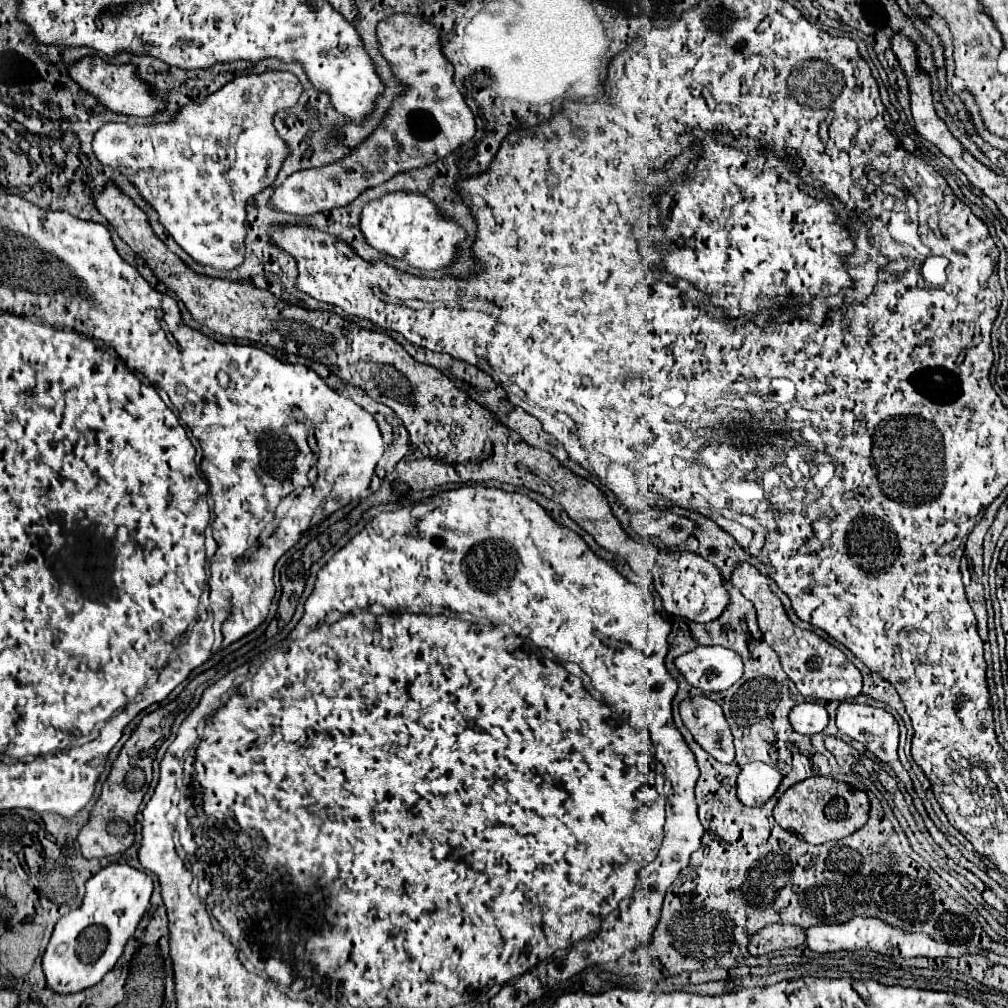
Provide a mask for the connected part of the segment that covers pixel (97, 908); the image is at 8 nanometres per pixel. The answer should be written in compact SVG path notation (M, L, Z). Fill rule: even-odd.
M108 864L92 876L86 882L82 906L60 918L42 954L46 986L56 994L74 994L100 982L118 962L124 944L148 910L150 894L152 878L126 864Z

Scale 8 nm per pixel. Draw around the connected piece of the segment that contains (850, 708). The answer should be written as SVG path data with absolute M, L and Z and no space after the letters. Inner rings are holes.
M842 702L842 704L838 706L838 712L836 712L836 726L838 726L838 730L840 730L842 734L846 734L846 736L850 736L850 738L854 738L854 740L858 740L858 742L862 742L876 758L880 758L882 762L886 762L886 764L898 774L898 778L906 784L908 794L914 798L914 804L916 804L918 812L922 814L922 802L918 800L918 796L916 796L916 792L914 792L912 778L908 776L906 768L900 764L898 754L896 754L896 750L898 750L898 722L896 722L896 718L894 718L890 712L882 710L882 708L874 708L874 706L868 706L868 704Z

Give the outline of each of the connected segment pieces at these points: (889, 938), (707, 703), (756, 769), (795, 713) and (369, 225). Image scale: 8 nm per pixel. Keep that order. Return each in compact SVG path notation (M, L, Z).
M856 916L844 924L830 924L830 926L812 926L806 930L808 940L806 946L814 952L838 952L838 950L860 950L868 948L880 954L888 954L902 958L912 956L926 956L926 958L938 958L944 956L944 948L940 950L940 944L930 938L928 934L908 934L900 928L888 926L876 918L862 918Z
M692 696L680 702L680 718L692 732L694 740L718 762L730 764L734 760L732 732L724 718L722 706L708 696Z
M750 762L738 774L738 798L746 806L762 806L780 786L782 776L768 764Z
M816 702L798 704L790 712L790 724L794 730L798 730L798 734L814 736L828 726L828 712L822 704Z
M394 192L368 202L362 210L360 230L372 248L422 270L448 266L456 256L458 242L462 242L466 236L462 228L458 228L454 222L444 220L436 212L432 200L426 200L422 194L408 192Z

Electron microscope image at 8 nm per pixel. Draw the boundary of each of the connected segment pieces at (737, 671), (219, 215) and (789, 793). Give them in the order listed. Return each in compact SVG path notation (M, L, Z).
M698 646L674 662L684 678L702 692L728 690L742 676L742 658L722 646Z
M266 71L256 76L238 76L200 104L188 104L168 124L130 126L108 122L94 134L94 154L104 166L112 166L128 176L140 194L154 206L160 224L198 262L220 270L232 270L244 260L246 202L250 196L272 186L284 160L290 156L288 144L276 134L272 118L280 108L298 102L302 84L288 71Z
M814 776L794 784L780 796L774 808L774 818L784 830L798 834L802 840L810 844L824 844L830 840L846 838L860 830L868 820L868 812L870 800L864 790L826 776Z

